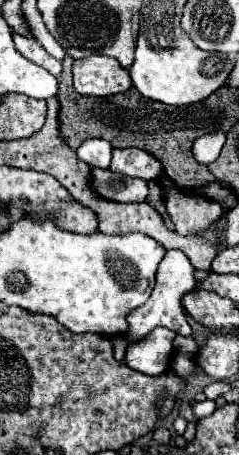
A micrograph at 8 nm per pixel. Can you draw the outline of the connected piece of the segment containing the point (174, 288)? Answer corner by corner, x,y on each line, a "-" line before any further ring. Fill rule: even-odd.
169,250
165,254
165,258
161,260
159,270
157,270
157,284
153,288
151,298
147,300
147,304
135,308
135,312
131,312
131,316
127,318
129,330
123,336
127,346
135,344
139,338
147,336
147,332
151,332
157,326
171,328
173,332
177,332
181,336
191,336
191,326
189,326
189,322
185,318
185,308
181,308
181,304
183,304
183,296
196,287
197,281
194,277
194,271
194,267
183,250

